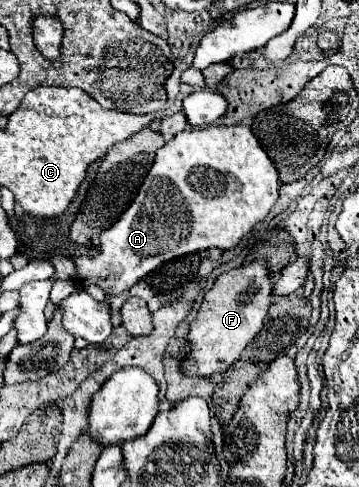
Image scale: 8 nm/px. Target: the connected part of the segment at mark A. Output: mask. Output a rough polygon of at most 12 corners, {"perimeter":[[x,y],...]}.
{"perimeter":[[248,125],[182,131],[78,281],[106,295],[232,249],[278,171]]}

